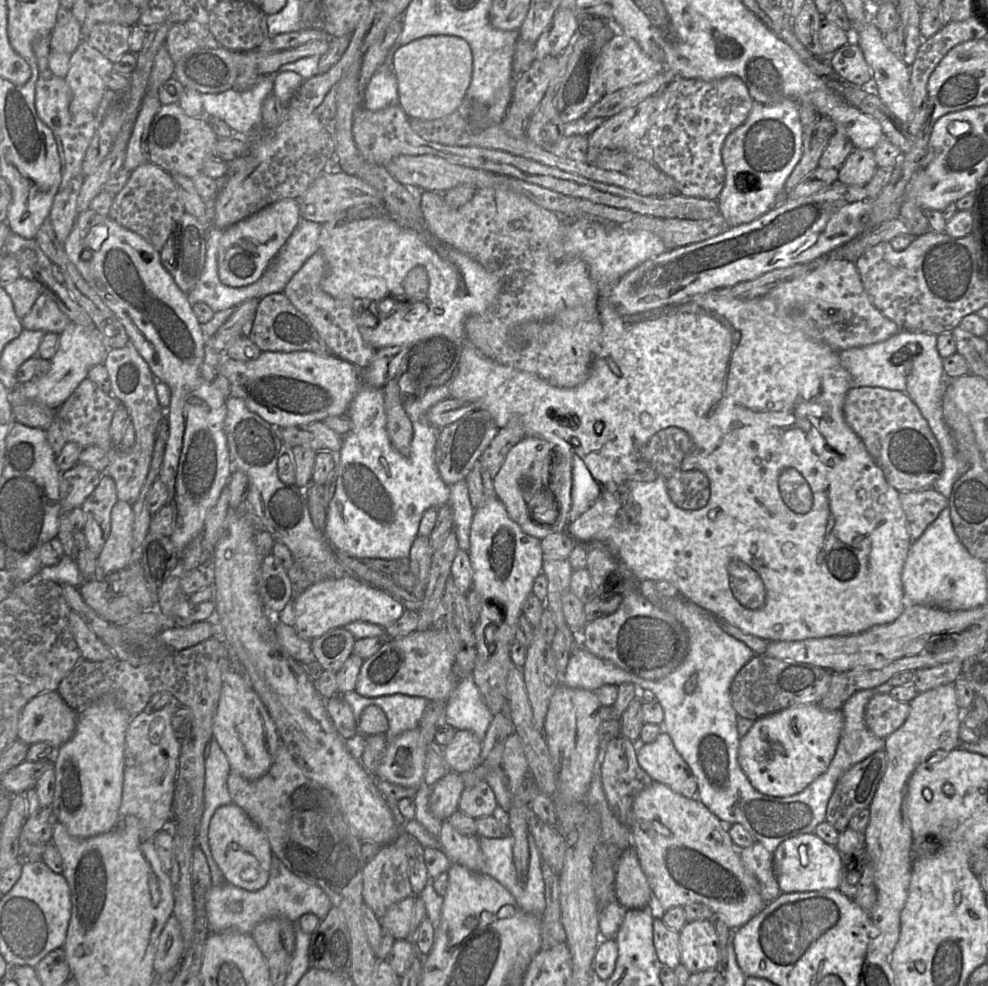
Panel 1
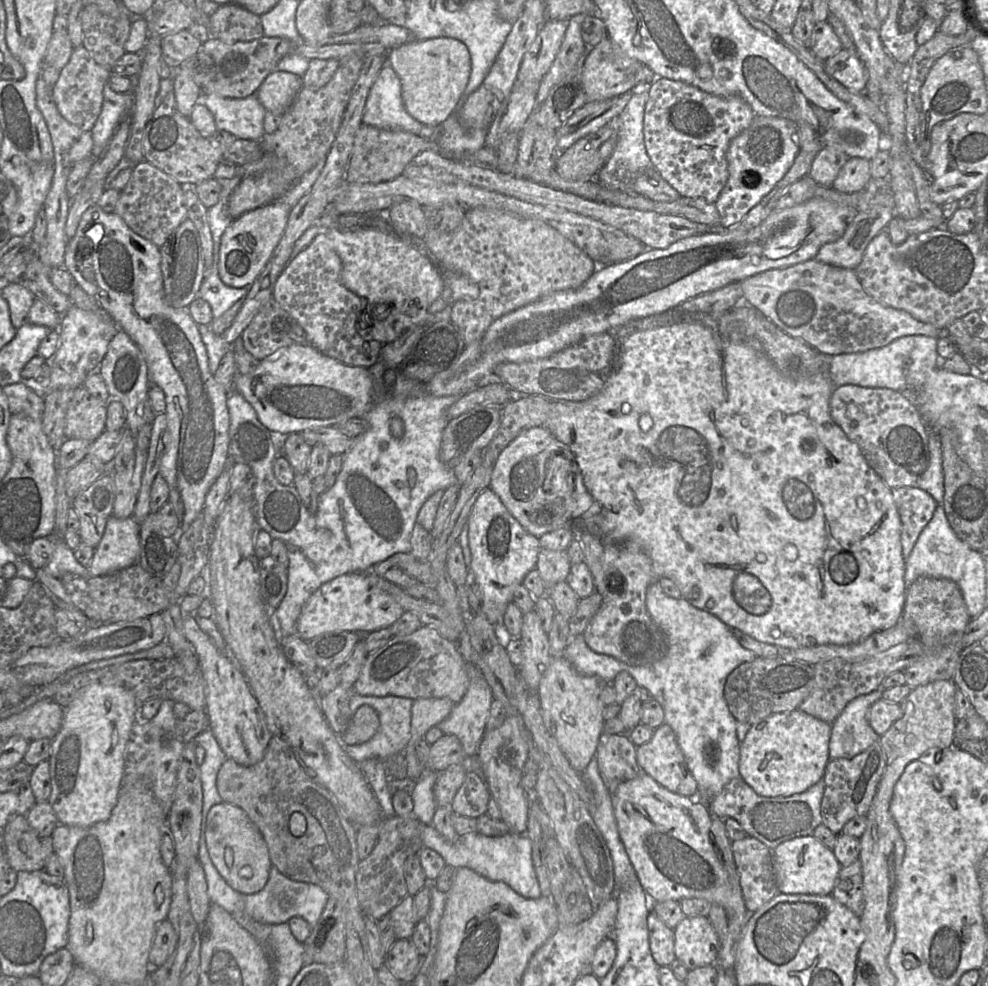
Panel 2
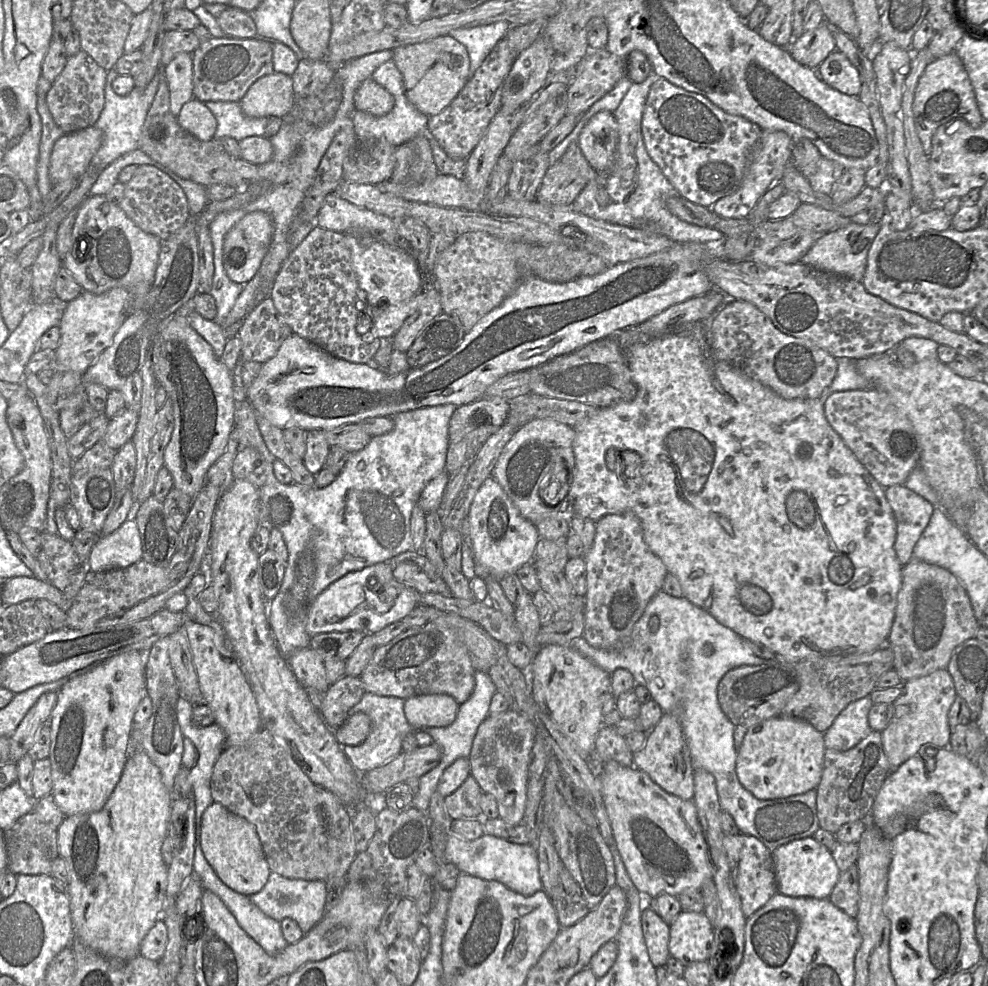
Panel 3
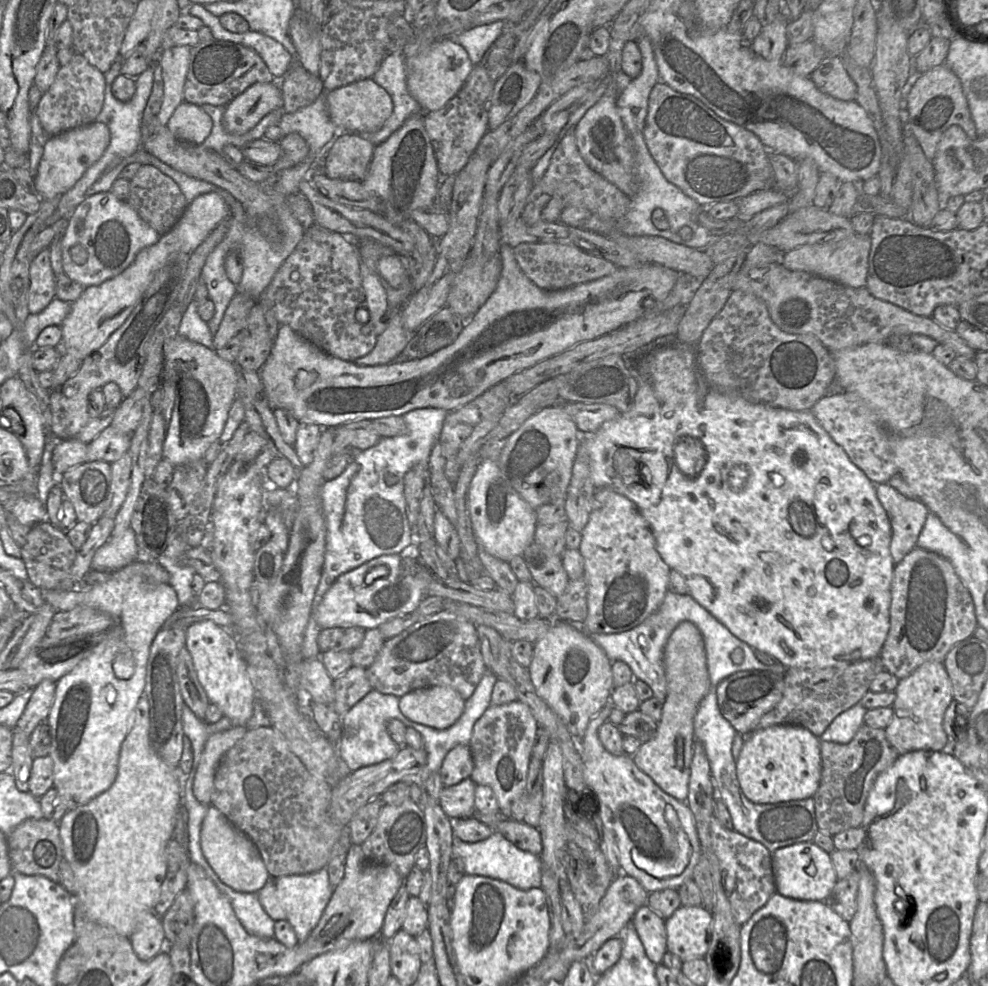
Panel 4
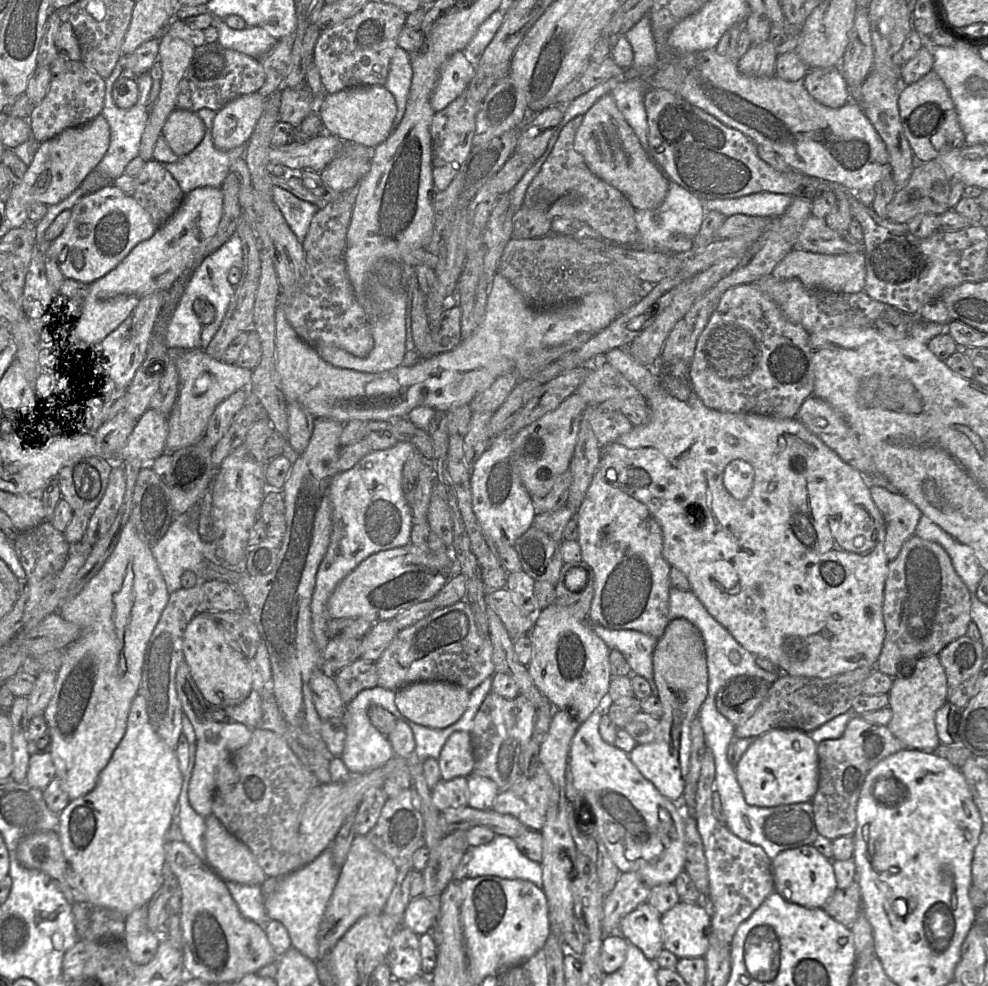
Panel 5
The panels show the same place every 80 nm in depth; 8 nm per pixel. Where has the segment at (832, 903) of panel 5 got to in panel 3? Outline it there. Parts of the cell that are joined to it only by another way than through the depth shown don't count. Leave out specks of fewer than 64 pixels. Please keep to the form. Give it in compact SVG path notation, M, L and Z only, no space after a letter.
M856 864L840 872L839 879L828 899L844 913L856 918L859 908L859 882Z

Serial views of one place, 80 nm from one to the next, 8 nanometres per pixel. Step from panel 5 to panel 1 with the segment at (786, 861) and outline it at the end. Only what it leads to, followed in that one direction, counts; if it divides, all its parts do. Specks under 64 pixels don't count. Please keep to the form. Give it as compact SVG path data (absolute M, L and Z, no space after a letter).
M814 832L784 840L773 852L774 872L781 893L838 889L841 881L841 854Z

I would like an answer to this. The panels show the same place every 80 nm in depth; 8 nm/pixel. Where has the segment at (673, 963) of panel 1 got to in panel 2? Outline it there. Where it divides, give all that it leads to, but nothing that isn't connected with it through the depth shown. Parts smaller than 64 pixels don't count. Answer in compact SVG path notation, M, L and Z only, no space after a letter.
M654 912L647 917L652 956L659 967L670 966L676 960L674 929L668 927Z

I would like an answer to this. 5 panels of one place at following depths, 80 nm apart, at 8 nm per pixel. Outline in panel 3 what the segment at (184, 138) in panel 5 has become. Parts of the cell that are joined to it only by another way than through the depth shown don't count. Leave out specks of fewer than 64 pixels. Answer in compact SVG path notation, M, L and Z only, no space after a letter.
M195 98L183 105L177 121L185 131L202 141L213 139L216 132L217 122L213 113Z

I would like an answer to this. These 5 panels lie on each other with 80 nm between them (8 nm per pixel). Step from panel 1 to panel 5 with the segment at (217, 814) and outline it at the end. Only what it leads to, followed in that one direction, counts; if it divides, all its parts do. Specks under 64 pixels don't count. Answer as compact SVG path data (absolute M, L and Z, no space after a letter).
M212 813L205 819L207 862L224 880L261 886L267 876L251 850L232 835Z

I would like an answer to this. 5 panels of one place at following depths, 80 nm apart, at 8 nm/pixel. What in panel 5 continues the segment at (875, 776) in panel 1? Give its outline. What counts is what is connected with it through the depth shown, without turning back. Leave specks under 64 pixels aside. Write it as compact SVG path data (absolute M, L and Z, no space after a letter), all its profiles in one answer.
M855 715L848 722L840 738L826 739L817 744L819 783L818 789L811 800L817 832L831 841L841 836L853 836L857 826L856 806L868 772L881 760L903 750L905 746L892 734L888 726L867 722L861 715Z

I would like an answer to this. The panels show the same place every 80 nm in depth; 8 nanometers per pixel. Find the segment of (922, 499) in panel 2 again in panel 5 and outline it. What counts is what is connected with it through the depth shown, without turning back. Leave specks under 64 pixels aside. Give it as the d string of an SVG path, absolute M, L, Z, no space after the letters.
M872 485L870 495L885 523L884 550L889 561L900 553L903 544L913 535L920 518L921 510L902 494Z

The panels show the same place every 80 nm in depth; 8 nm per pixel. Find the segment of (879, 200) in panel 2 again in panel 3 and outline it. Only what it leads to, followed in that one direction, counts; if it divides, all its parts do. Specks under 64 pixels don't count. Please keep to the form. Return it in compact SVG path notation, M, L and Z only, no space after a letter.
M850 222L848 225L819 238L799 262L818 270L862 282L867 265L868 251L880 227L881 224L861 225Z

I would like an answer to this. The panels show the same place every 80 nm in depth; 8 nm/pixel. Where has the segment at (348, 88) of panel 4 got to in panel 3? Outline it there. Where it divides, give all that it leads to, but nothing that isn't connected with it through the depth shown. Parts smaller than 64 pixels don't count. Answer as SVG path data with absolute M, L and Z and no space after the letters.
M372 77L365 79L354 94L354 105L357 111L366 112L373 116L383 116L394 106L393 96Z

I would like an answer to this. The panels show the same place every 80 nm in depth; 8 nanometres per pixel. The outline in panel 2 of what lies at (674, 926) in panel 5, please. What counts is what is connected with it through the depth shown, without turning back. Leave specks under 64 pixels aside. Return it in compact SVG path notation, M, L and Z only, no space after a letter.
M684 917L674 935L676 959L689 970L715 965L720 940L708 917Z

